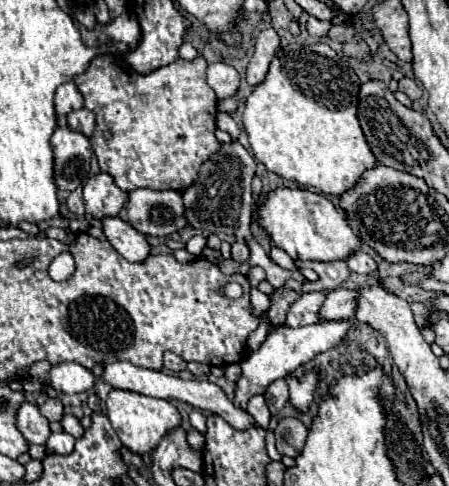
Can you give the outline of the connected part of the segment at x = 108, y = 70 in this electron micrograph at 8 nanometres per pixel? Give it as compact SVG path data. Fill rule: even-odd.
M102 54L90 62L90 68L84 74L74 78L84 96L84 106L96 114L92 148L98 156L100 170L108 172L122 190L186 190L196 182L200 166L220 150L220 142L214 136L218 98L206 84L206 66L208 62L202 56L196 56L194 60L178 58L176 62L142 76L136 74L120 54ZM106 130L112 132L112 138L104 138Z

